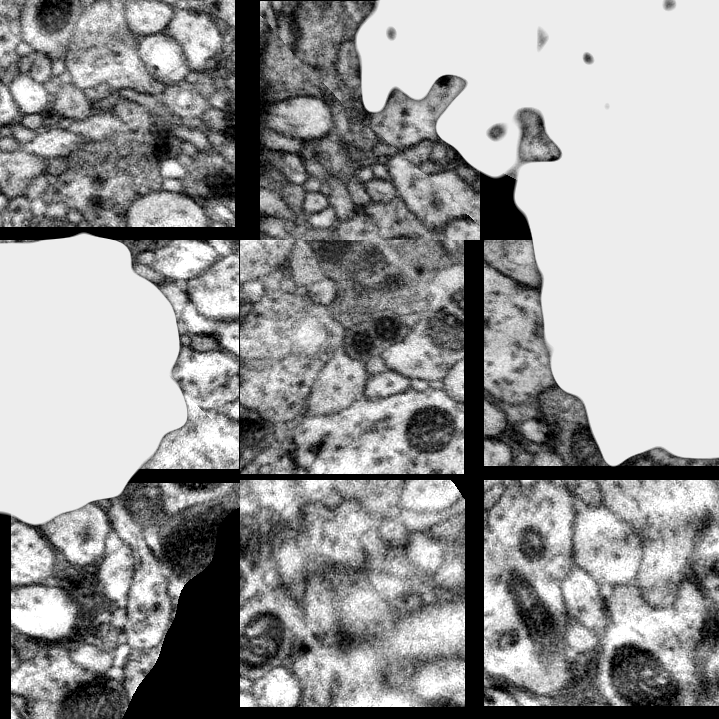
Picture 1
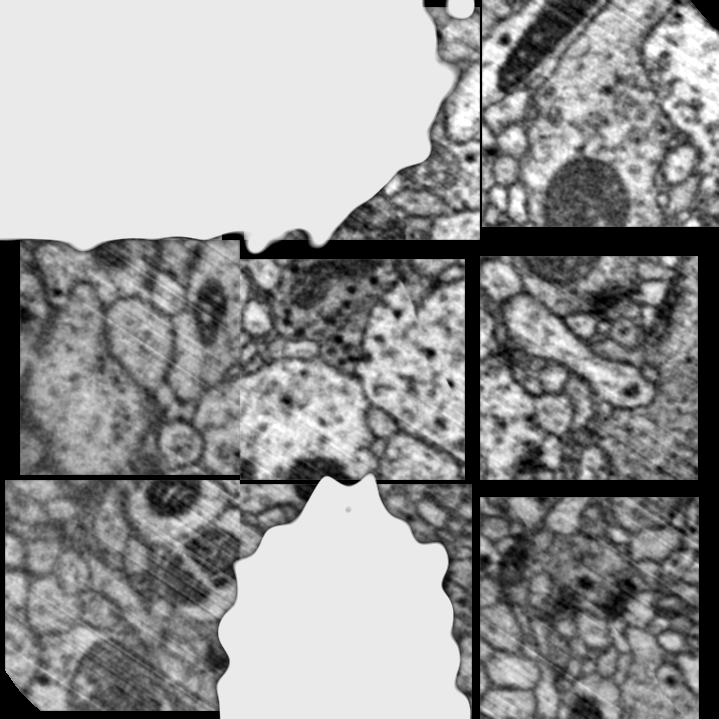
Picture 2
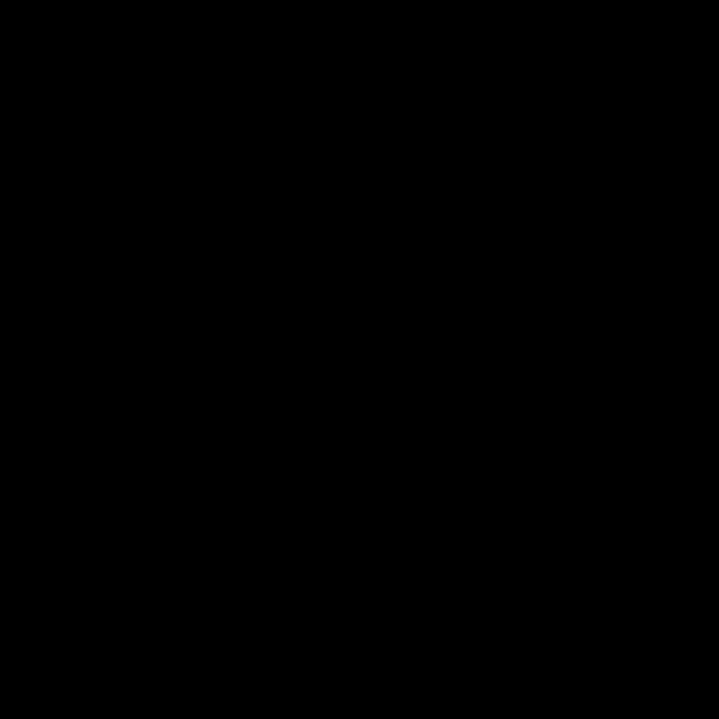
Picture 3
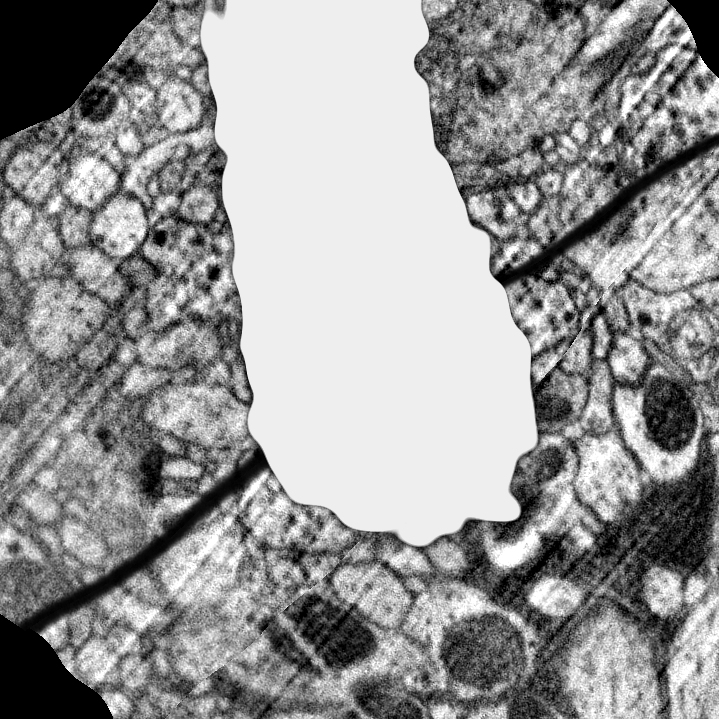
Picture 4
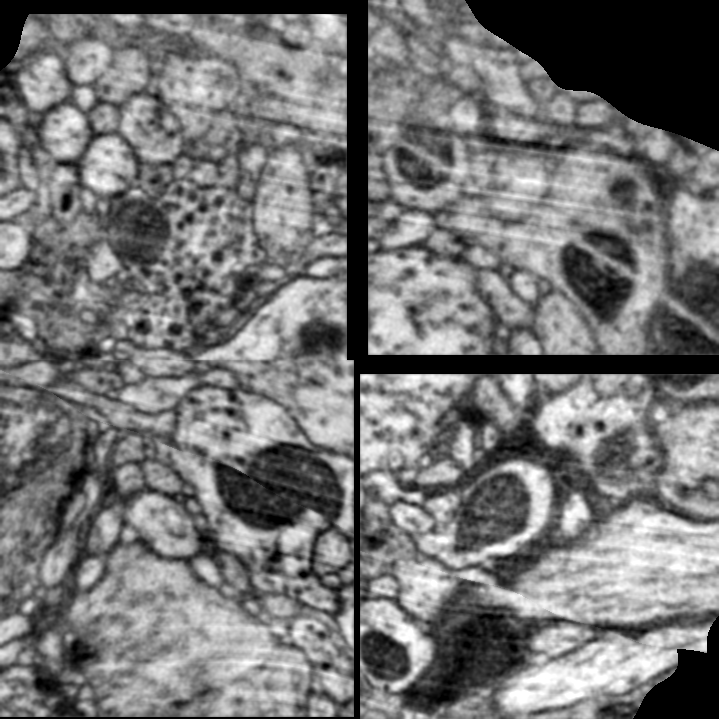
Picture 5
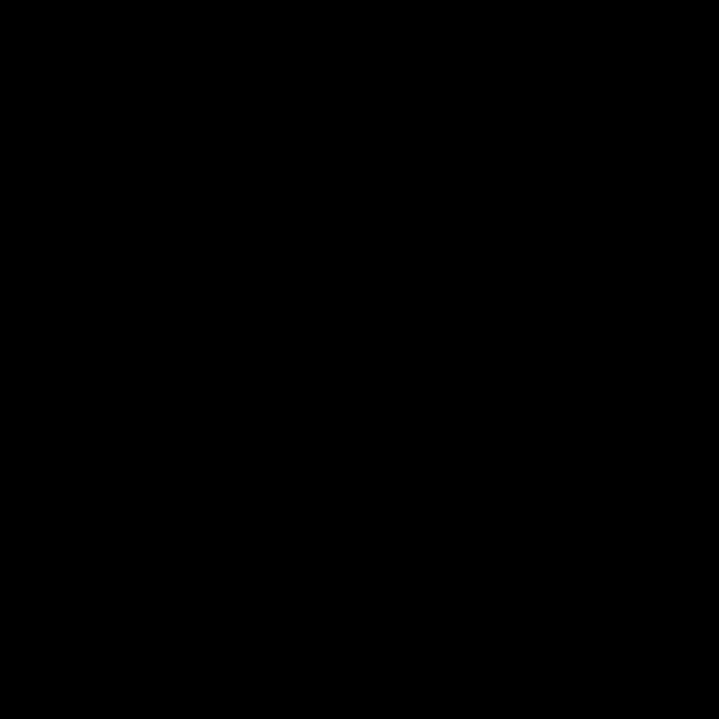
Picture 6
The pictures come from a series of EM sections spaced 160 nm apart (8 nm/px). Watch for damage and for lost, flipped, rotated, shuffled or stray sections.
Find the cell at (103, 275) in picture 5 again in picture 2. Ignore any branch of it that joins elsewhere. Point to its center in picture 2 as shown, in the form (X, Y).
(499, 625)

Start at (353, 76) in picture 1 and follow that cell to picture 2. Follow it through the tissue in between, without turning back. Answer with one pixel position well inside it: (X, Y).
(565, 518)

